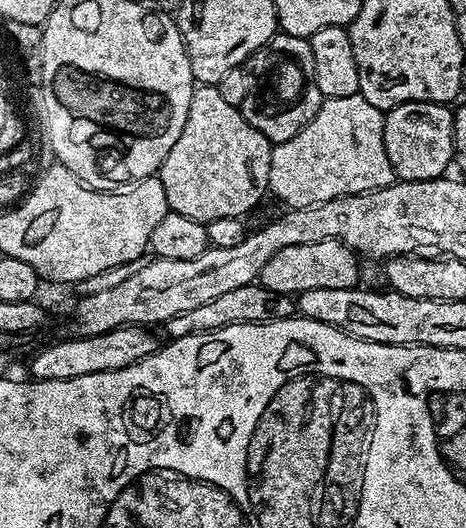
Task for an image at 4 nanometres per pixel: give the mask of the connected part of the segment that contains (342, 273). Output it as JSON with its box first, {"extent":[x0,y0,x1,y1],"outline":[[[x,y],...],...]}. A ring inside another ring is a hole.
{"extent":[259,241,358,295],"outline":[[[324,241],[323,243],[299,243],[299,247],[283,247],[279,255],[267,259],[259,281],[276,293],[296,295],[303,291],[315,291],[315,287],[339,287],[356,289],[358,254],[344,241]]]}

